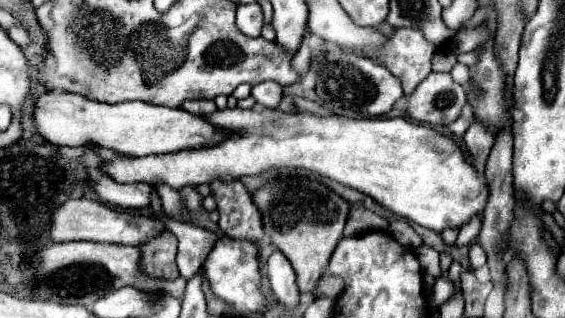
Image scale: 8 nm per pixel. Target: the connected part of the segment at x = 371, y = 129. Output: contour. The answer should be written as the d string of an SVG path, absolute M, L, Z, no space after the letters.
M226 108L216 110L214 114L206 114L202 118L210 118L210 122L218 122L218 126L230 126L230 130L238 130L234 138L226 138L222 146L214 146L214 150L182 150L182 154L162 154L162 156L144 156L144 158L112 158L102 162L102 170L116 178L116 182L146 182L146 184L168 184L174 190L182 190L184 186L200 186L210 184L214 180L236 180L242 176L260 176L264 172L284 172L284 170L308 170L320 174L324 178L336 180L344 186L356 188L366 196L374 198L380 206L398 214L406 220L412 220L424 228L434 232L442 232L444 228L460 228L474 214L482 214L488 198L486 180L480 176L474 166L464 158L458 144L436 130L414 124L406 118L350 118L350 116L318 116L318 114L288 114L272 108L266 110L242 110L242 108Z

